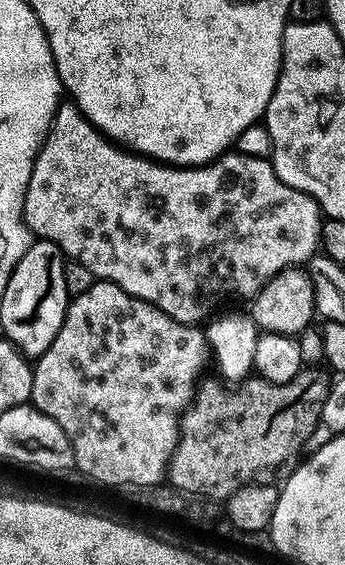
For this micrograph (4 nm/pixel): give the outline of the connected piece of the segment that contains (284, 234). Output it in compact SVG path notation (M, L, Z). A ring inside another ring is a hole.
M63 102L59 105L55 120L47 131L45 142L35 159L23 203L23 220L27 223L32 237L53 242L63 251L67 260L76 260L81 262L81 266L89 266L96 280L108 280L121 286L121 290L133 294L133 298L141 298L157 306L177 322L199 326L216 311L214 308L222 300L246 301L248 298L254 298L282 268L306 265L311 257L320 251L325 217L319 203L313 197L277 178L270 159L242 156L238 150L231 150L209 164L200 164L194 168L168 166L130 150L124 150L120 145L108 140L98 128L94 128L75 103Z

